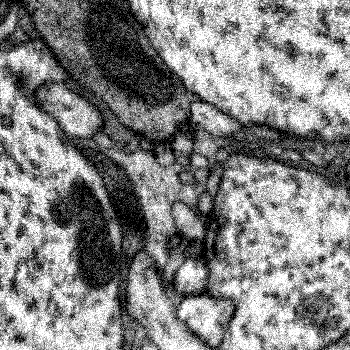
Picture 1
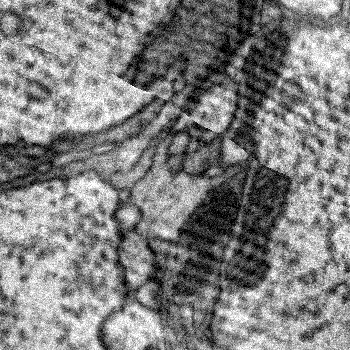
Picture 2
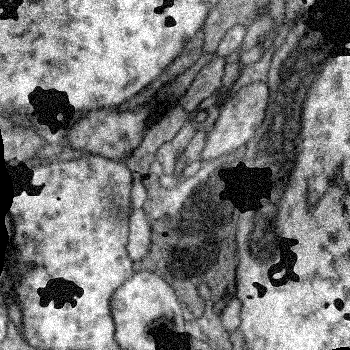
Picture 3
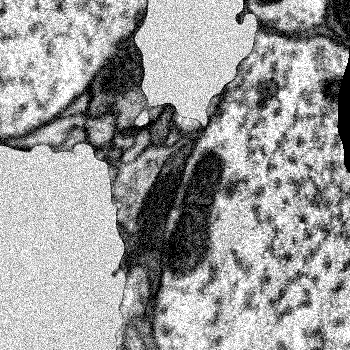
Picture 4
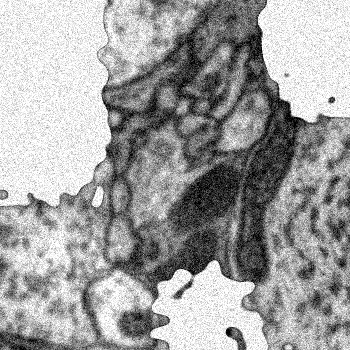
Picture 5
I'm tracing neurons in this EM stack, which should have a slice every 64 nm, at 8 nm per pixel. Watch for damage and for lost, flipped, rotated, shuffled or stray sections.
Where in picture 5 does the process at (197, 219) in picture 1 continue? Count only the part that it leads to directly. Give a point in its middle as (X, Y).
(122, 239)

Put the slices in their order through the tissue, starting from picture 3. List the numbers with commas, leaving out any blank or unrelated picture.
3, 5, 2, 4, 1

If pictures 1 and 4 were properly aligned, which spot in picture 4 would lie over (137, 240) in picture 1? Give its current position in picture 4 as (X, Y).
(150, 228)

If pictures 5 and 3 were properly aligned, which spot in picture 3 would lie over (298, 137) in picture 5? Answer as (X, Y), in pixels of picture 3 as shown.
(305, 117)

